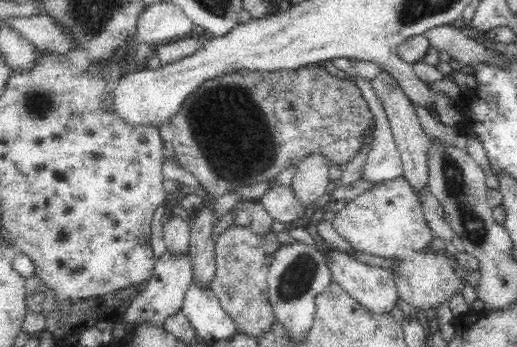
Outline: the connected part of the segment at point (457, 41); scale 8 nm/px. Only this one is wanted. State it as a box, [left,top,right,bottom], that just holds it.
[423,24,495,65]

